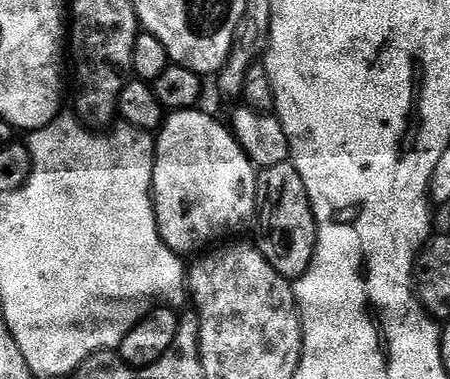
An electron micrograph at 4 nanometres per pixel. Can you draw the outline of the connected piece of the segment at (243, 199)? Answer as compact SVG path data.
M195 107L193 109L179 109L171 112L169 116L163 120L162 128L157 130L156 133L156 144L154 147L154 214L158 217L158 230L164 239L164 243L171 251L179 255L187 255L186 253L194 252L194 254L197 254L199 251L205 250L207 247L229 238L226 237L229 233L234 233L237 229L244 228L249 221L251 224L251 222L255 220L258 211L259 170L247 153L242 150L242 146L239 145L238 140L235 139L233 132L231 132L227 126L225 129L216 118L209 117L208 114L201 113L200 110L201 108Z

